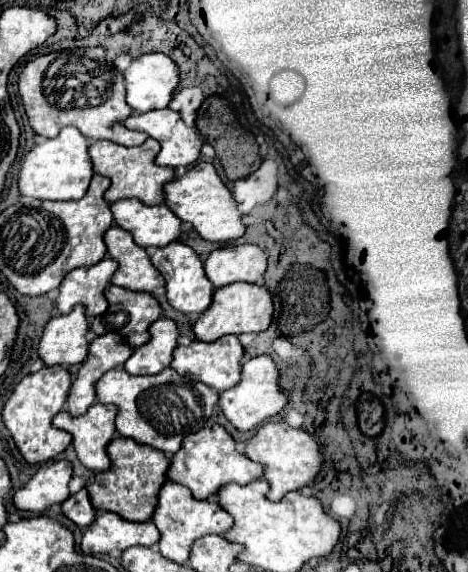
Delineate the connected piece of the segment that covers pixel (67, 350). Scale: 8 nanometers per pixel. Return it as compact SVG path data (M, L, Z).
M78 305L74 307L72 313L68 315L60 315L48 321L48 325L44 327L42 339L40 339L40 359L46 365L76 365L82 363L88 357L88 347L90 341L86 339L86 335L90 333L90 323L86 317L86 307Z

